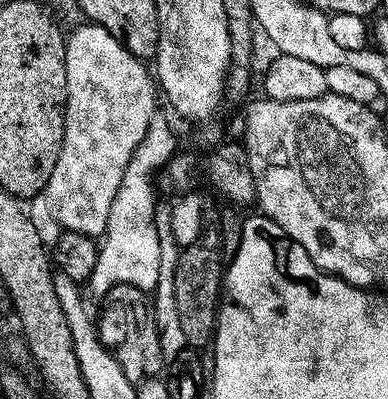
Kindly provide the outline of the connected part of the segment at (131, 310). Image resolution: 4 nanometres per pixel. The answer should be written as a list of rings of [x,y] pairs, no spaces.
[[[114,285],[102,301],[103,310],[97,313],[99,339],[105,348],[111,350],[121,371],[125,371],[127,378],[136,383],[162,374],[165,362],[161,355],[161,339],[148,294],[132,285]]]

